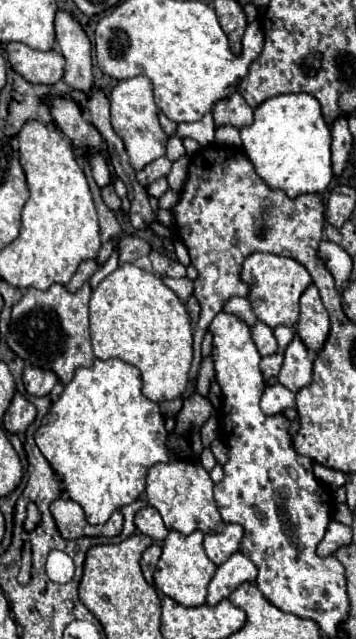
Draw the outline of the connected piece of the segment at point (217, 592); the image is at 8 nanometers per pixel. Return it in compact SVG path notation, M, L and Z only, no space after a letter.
M236 551L226 563L222 563L210 585L208 585L208 597L206 597L206 603L208 605L216 605L220 603L222 599L226 599L238 585L246 583L246 581L254 581L256 579L256 565L240 551Z

